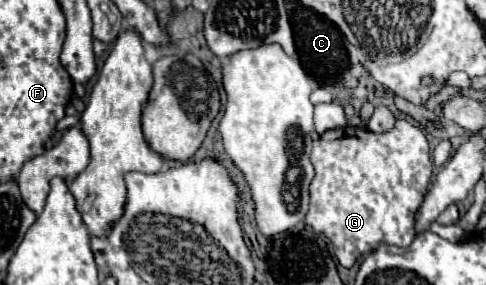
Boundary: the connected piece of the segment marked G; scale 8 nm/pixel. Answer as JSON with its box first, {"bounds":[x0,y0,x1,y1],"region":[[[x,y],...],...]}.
{"bounds":[306,120,432,268],"region":[[[398,120],[394,128],[386,134],[374,134],[356,126],[328,130],[314,142],[310,158],[316,176],[310,184],[310,208],[306,214],[306,224],[310,224],[314,232],[330,238],[336,258],[344,268],[352,268],[362,256],[370,254],[380,244],[392,244],[402,248],[410,246],[416,236],[414,218],[424,202],[424,194],[428,192],[432,176],[428,140],[418,126],[406,120]]]}

